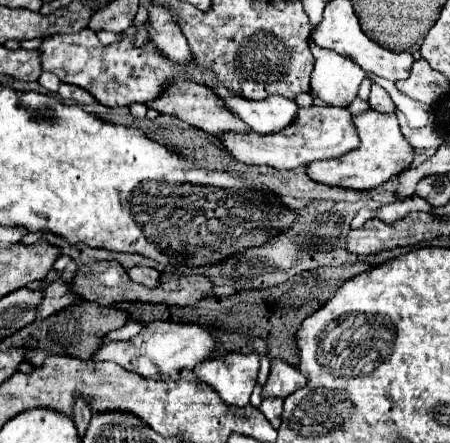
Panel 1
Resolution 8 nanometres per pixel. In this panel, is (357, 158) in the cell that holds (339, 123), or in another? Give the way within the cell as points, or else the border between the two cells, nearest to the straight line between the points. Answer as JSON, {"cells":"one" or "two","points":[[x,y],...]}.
{"cells":"two","points":[[327,160],[341,157],[344,153],[356,149],[357,144],[360,144],[360,138],[357,136],[356,128],[352,123],[352,115]]}

